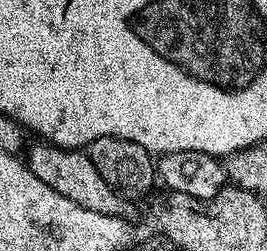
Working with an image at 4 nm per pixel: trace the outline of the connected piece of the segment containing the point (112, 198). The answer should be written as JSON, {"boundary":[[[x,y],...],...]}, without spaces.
{"boundary":[[[34,142],[34,144],[25,153],[24,162],[40,178],[40,182],[45,182],[47,186],[52,186],[56,194],[64,194],[64,198],[72,198],[76,206],[84,206],[88,210],[96,210],[98,214],[108,214],[109,216],[125,217],[127,201],[119,196],[104,178],[100,178],[100,172],[96,166],[92,166],[92,158],[89,151],[76,148],[61,148],[55,144],[45,142]]]}

